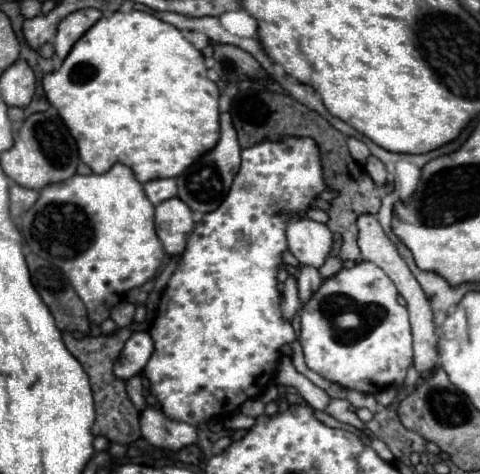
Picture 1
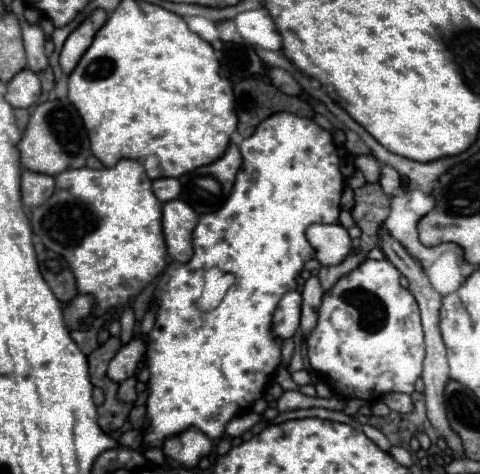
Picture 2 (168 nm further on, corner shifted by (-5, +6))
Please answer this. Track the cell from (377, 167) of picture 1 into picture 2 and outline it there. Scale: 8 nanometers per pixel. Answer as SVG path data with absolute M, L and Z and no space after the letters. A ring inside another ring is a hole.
M383 164L383 166L381 166L381 178L379 178L379 184L381 184L381 188L385 190L385 194L391 196L393 190L401 186L401 176L399 176L399 172L395 172L391 166Z

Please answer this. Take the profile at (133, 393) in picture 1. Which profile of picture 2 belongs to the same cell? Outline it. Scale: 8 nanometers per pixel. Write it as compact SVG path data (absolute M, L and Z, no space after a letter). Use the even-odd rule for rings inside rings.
M131 376L119 384L119 400L123 400L123 402L135 402L137 400L135 382L137 382L137 378Z

